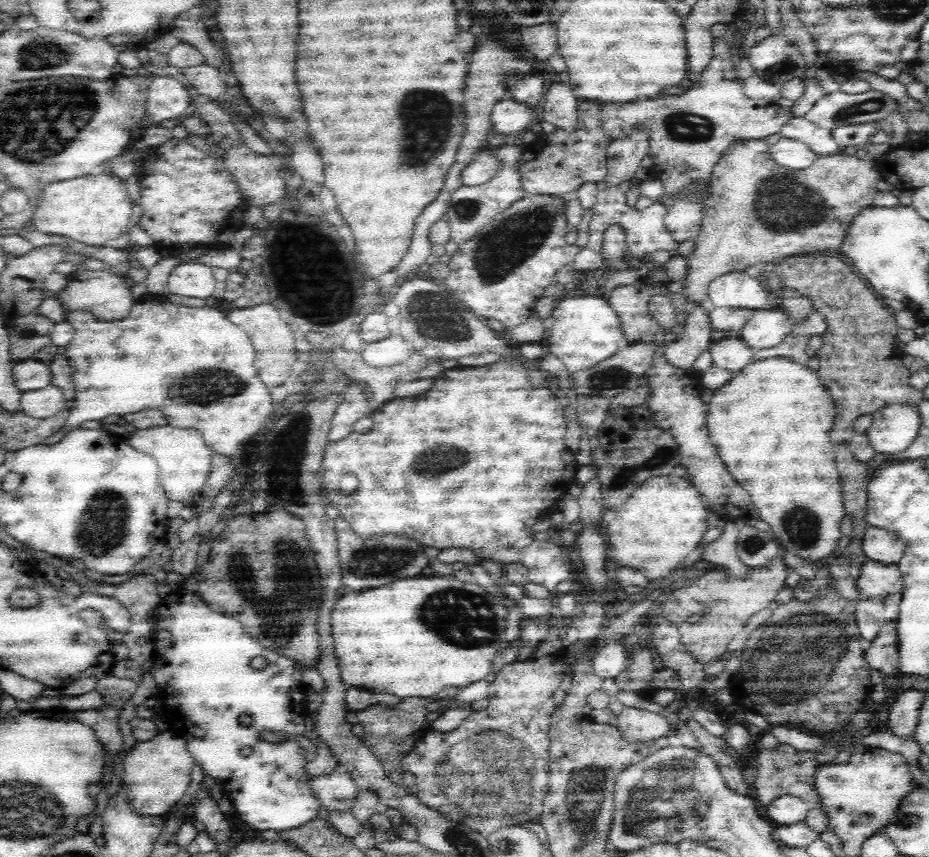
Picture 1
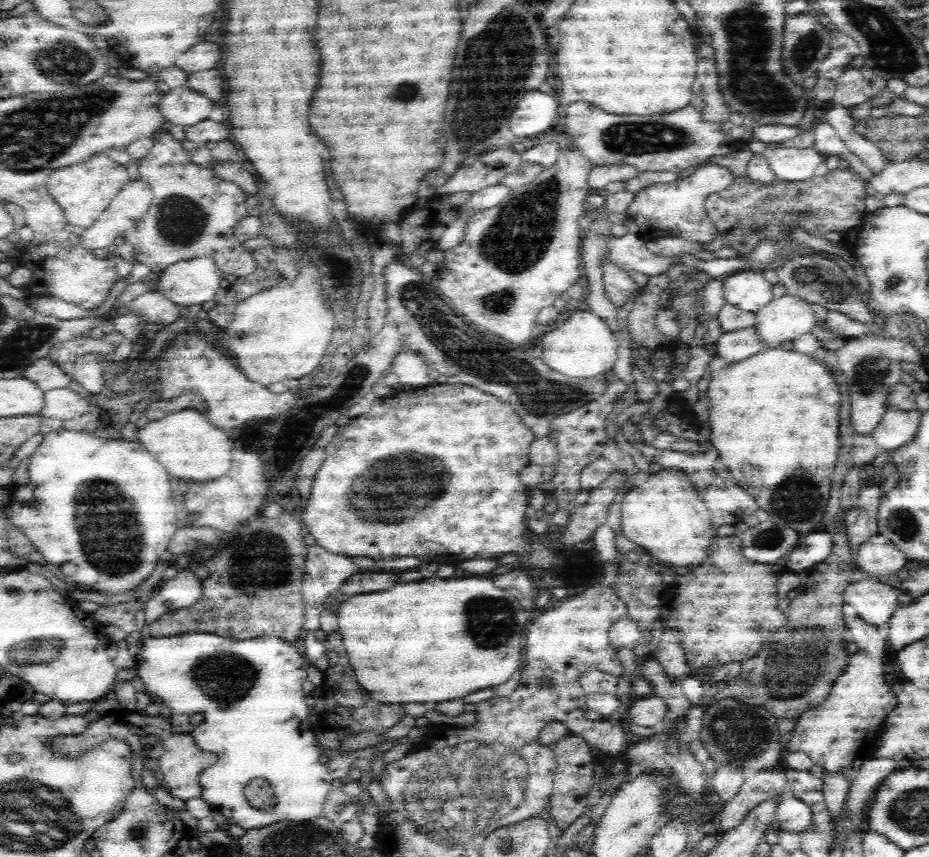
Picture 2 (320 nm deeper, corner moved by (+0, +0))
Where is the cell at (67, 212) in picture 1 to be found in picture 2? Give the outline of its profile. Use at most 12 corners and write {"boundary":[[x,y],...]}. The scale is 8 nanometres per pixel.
{"boundary":[[98,152],[51,172],[69,224],[90,228],[128,180]]}

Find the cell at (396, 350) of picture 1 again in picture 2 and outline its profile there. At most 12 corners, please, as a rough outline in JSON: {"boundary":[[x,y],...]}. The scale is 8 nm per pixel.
{"boundary":[[400,349],[390,368],[405,386],[430,386],[422,356]]}

